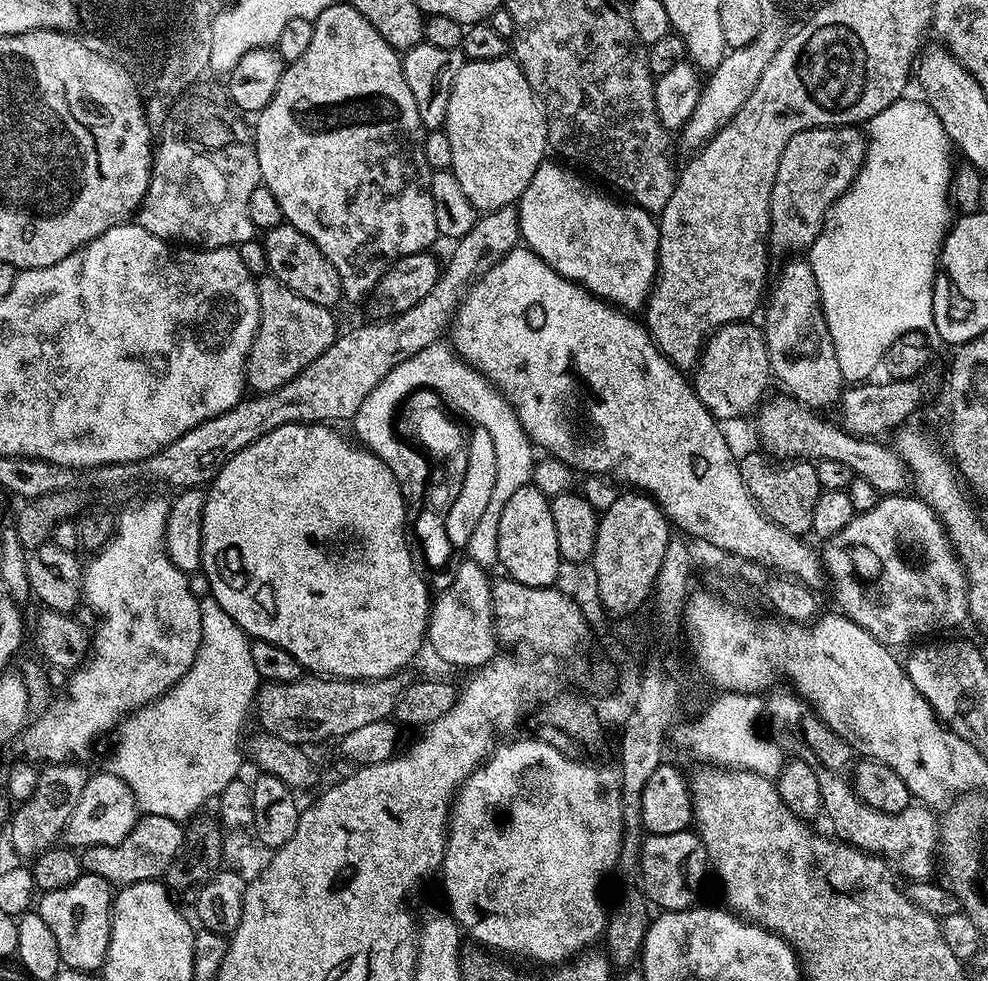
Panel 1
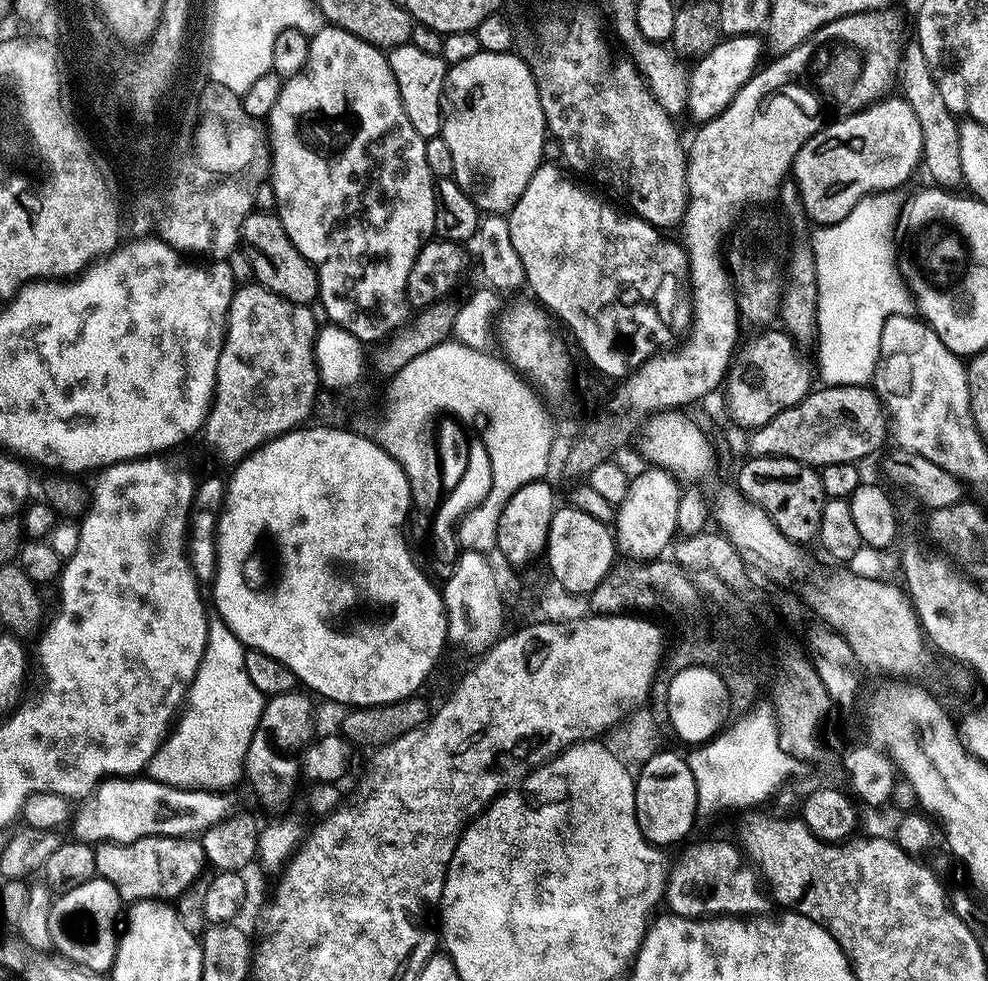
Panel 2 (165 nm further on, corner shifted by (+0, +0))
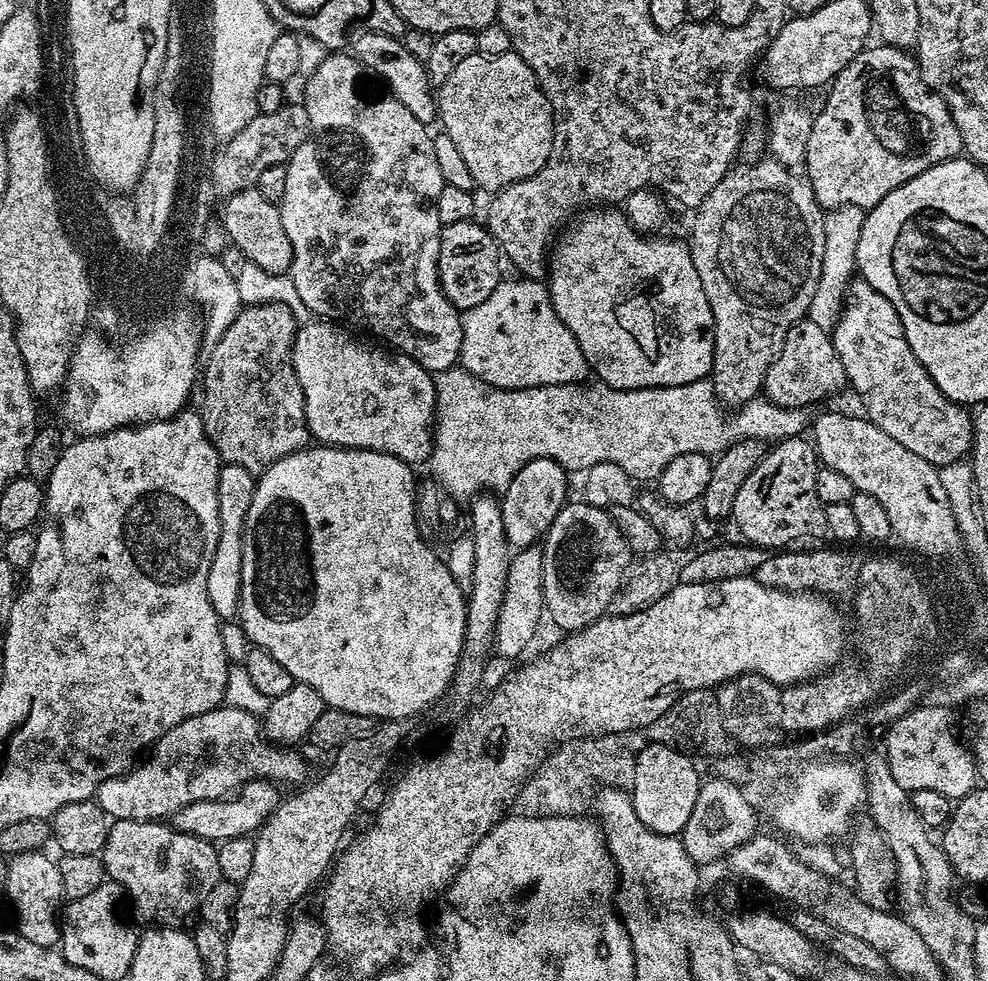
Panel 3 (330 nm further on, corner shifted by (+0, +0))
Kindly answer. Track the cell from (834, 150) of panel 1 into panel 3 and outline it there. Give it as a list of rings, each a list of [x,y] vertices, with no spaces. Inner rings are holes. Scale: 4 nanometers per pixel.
[[[877,43],[875,47],[865,47],[857,56],[853,56],[851,62],[836,75],[835,80],[831,81],[830,87],[827,89],[827,91],[829,90],[828,101],[825,102],[824,109],[820,113],[818,111],[815,113],[812,122],[812,133],[806,150],[806,158],[804,159],[806,169],[808,168],[806,179],[814,190],[814,198],[819,202],[821,209],[824,210],[841,208],[847,204],[858,206],[865,210],[873,208],[878,202],[882,202],[882,198],[886,198],[886,194],[890,194],[890,190],[910,182],[910,178],[922,174],[930,166],[941,164],[943,160],[959,157],[962,152],[958,126],[954,126],[954,118],[950,114],[944,99],[937,92],[933,92],[931,88],[928,88],[926,82],[920,77],[920,65],[905,49],[892,48],[889,44],[881,43]]]

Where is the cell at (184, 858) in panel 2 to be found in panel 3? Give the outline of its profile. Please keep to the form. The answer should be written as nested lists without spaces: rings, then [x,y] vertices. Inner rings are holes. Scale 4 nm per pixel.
[[[113,820],[110,834],[106,834],[102,859],[107,879],[124,887],[130,901],[131,915],[136,915],[144,926],[179,925],[179,920],[186,919],[191,912],[193,915],[199,909],[202,898],[206,898],[206,894],[210,894],[210,889],[214,887],[214,882],[222,878],[219,872],[217,845],[213,841],[180,832],[164,822]]]

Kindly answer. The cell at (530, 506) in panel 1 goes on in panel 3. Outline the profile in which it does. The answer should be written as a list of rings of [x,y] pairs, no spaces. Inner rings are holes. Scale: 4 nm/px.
[[[534,458],[514,474],[510,486],[499,497],[502,526],[513,549],[519,550],[543,541],[548,527],[565,506],[568,496],[569,473],[556,460]]]

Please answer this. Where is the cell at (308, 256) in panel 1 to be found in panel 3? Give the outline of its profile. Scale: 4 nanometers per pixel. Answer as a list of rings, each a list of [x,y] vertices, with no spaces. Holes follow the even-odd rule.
[[[243,188],[223,201],[224,225],[222,231],[230,244],[242,250],[248,262],[260,266],[270,274],[287,273],[292,266],[294,246],[290,246],[290,237],[282,226],[282,214],[279,207],[270,198],[265,198],[258,189]]]

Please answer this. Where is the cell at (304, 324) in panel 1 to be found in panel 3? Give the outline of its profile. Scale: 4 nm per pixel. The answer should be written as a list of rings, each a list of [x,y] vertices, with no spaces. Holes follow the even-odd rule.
[[[250,304],[241,308],[226,332],[211,345],[212,353],[207,353],[202,368],[202,415],[206,434],[223,463],[246,466],[246,470],[259,474],[299,448],[309,447],[306,402],[292,361],[297,327],[295,314],[284,304]]]

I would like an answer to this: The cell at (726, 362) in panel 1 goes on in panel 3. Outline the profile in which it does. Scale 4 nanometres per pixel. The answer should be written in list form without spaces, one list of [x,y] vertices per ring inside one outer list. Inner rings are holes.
[[[805,318],[786,334],[784,345],[766,370],[762,392],[767,400],[783,408],[808,408],[834,395],[845,384],[844,367],[832,345],[829,329]]]

